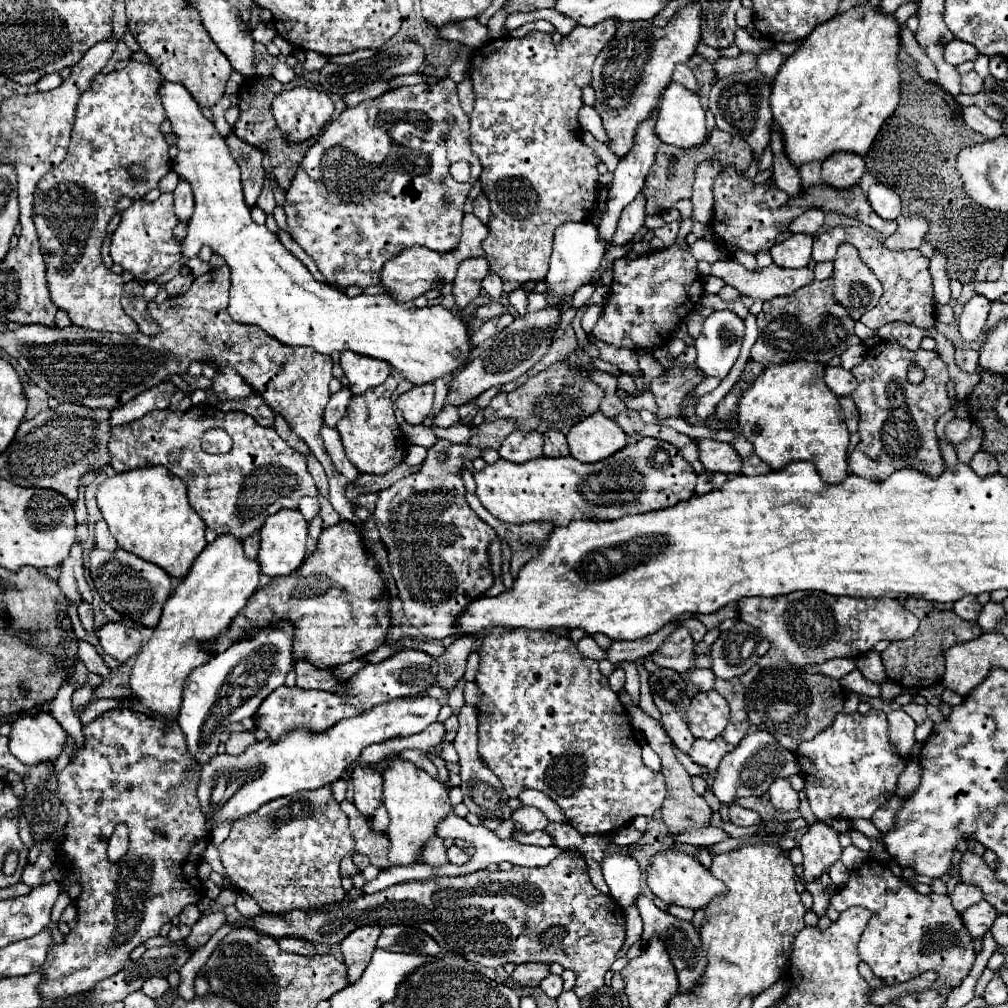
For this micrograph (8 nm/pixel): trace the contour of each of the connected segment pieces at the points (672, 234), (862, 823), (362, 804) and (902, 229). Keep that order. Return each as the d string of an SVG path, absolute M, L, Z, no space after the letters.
M680 220L674 222L674 224L668 224L664 228L656 228L654 236L660 238L664 242L664 246L672 246L674 240L676 240L676 234L678 234L678 226L680 226Z
M852 820L850 822L850 826L854 828L854 830L860 830L862 834L866 834L868 838L874 838L874 840L878 840L878 838L882 838L882 832L878 832L878 828L874 828L874 824L870 822L870 820Z
M360 764L352 774L354 784L354 806L364 814L372 816L378 806L382 806L382 776L368 768L368 764Z
M898 216L898 230L886 238L884 246L892 252L900 252L900 250L912 250L912 248L920 248L922 244L922 236L928 230L928 224L924 218L920 216Z

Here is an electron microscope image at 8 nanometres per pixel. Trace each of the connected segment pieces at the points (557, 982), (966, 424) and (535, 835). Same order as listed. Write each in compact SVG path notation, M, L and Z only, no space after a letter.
M550 974L550 976L546 976L546 978L542 980L540 988L542 988L542 992L544 992L544 994L548 994L550 998L558 998L558 996L560 996L560 992L564 990L564 984L562 984L562 978L560 978L560 976Z
M954 418L948 422L946 426L946 438L952 444L962 444L968 436L970 436L970 420L962 420L962 418Z
M542 830L542 832L530 832L530 834L522 834L522 832L514 832L514 840L524 842L524 844L534 844L534 846L552 846L554 838Z

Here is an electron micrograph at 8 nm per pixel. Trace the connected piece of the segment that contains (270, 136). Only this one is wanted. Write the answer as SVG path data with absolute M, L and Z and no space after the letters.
M252 76L252 78L246 78L244 84L240 86L238 90L238 96L240 96L240 118L238 122L234 124L234 132L236 136L240 136L244 142L256 146L256 148L262 148L270 154L272 158L272 166L274 166L274 172L272 172L272 178L284 188L288 190L292 178L294 178L294 144L286 144L286 136L282 136L282 132L278 132L278 124L272 122L272 112L270 112L270 102L274 100L274 96L278 96L278 92L284 90L284 84L280 84L278 80L274 80L272 76L268 78L262 78L260 82L260 76Z

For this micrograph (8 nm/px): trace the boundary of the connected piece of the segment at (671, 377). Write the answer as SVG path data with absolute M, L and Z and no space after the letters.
M676 366L670 368L666 374L652 380L650 390L658 404L660 418L666 416L682 416L680 414L680 402L682 398L698 386L702 380L702 372L696 366Z

